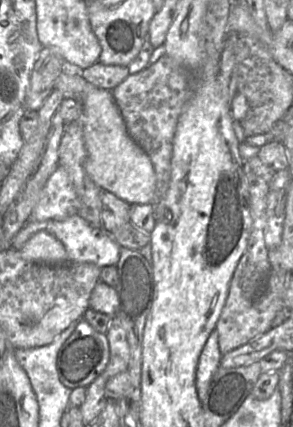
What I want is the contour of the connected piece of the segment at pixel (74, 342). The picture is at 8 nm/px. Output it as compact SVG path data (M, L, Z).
M81 318L58 352L59 379L68 388L86 388L104 372L109 357L106 334L99 333Z

